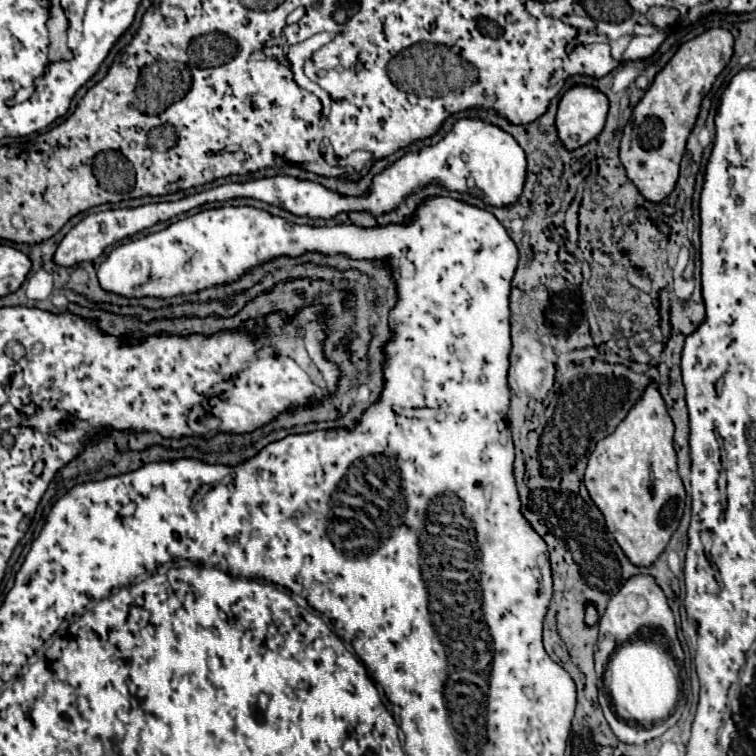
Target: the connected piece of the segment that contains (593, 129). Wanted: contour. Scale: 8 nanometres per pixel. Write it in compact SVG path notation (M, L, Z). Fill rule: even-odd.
M588 86L570 88L560 104L556 114L558 138L566 150L576 150L590 140L594 140L606 122L608 98Z

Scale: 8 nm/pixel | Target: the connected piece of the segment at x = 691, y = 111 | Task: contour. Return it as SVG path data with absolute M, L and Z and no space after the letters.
M712 28L702 36L686 42L674 58L656 74L650 90L638 102L620 142L620 160L628 178L648 202L666 200L678 180L680 160L686 140L696 124L700 104L710 92L718 74L734 54L734 38L724 28Z

